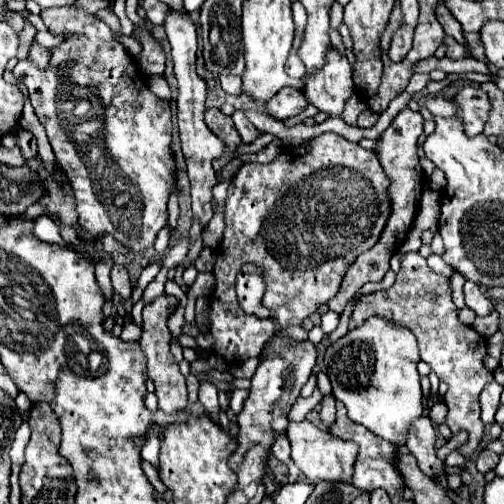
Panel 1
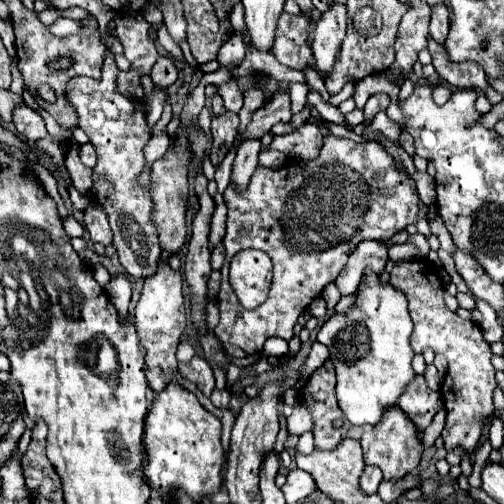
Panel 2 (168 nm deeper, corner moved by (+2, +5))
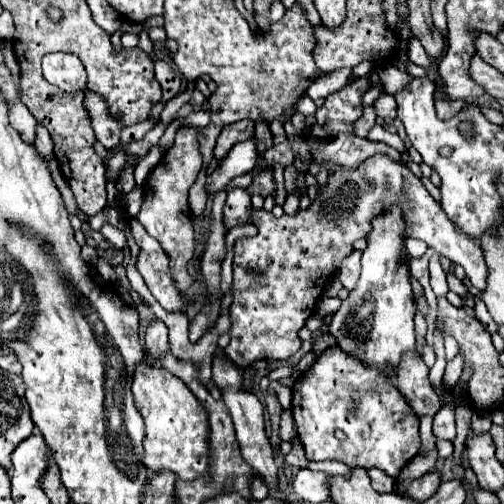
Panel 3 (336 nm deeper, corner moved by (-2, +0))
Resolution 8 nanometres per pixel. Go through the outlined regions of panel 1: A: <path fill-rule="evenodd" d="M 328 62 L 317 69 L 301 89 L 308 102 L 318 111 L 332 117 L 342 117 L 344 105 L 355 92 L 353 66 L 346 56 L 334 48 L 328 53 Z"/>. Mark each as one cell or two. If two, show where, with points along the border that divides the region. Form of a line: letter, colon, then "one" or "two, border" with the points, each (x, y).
A: one

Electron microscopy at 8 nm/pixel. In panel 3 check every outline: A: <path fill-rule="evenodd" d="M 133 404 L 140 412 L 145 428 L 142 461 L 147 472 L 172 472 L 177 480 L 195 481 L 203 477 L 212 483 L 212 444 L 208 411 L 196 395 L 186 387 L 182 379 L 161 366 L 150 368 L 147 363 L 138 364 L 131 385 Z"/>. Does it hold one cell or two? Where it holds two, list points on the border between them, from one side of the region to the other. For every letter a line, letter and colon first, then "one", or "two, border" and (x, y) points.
A: one

